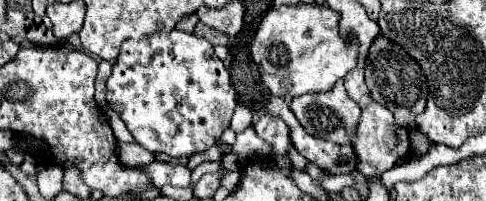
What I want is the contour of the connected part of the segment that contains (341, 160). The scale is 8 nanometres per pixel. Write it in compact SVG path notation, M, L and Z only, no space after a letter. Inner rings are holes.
M272 98L268 104L268 112L272 116L280 116L284 118L284 122L290 126L290 138L294 148L308 158L312 164L332 172L332 174L350 174L356 172L356 154L352 146L340 146L334 142L326 142L326 140L318 140L314 136L310 136L300 122L294 118L292 110L288 108L284 98Z

